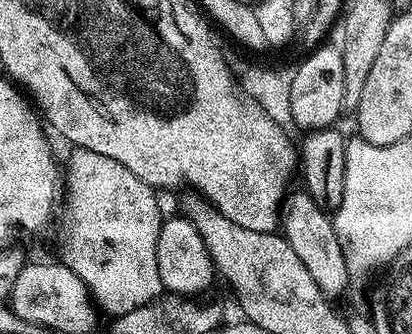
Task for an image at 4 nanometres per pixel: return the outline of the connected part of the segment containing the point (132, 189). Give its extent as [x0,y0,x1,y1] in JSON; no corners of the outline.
[59,149,164,318]

